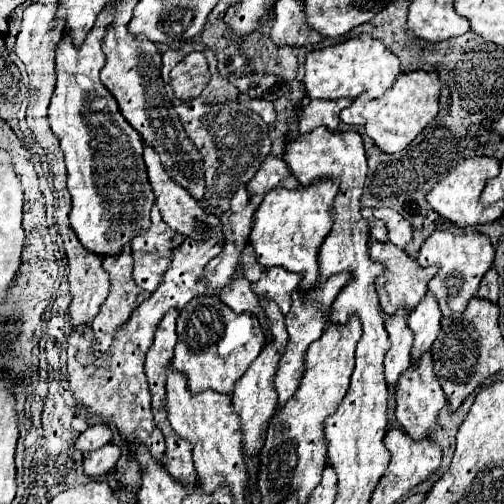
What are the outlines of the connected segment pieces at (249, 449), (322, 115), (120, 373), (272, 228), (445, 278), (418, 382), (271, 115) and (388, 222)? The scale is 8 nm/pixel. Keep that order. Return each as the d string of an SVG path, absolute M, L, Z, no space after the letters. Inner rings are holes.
M259 300L261 308L265 310L265 330L269 334L269 346L265 346L261 350L261 354L257 356L257 360L245 370L245 374L235 382L233 388L233 410L239 414L239 422L241 422L241 432L243 432L243 452L247 456L259 456L263 444L265 444L265 436L267 436L267 426L271 416L275 414L277 408L277 392L275 392L275 370L279 366L279 358L283 356L283 350L287 346L287 330L285 330L285 322L283 322L283 314L279 310L279 306L275 306L275 302L267 302L267 300Z
M341 98L335 102L319 102L319 100L309 100L305 102L307 106L301 108L299 116L299 132L309 132L317 126L327 126L329 130L337 130L339 126L339 112L347 106L351 106L351 98Z
M223 234L209 236L207 240L191 240L185 238L185 242L173 250L171 266L165 274L163 284L151 294L149 300L145 300L123 324L113 340L113 346L107 352L107 358L75 358L75 330L69 336L67 346L67 370L69 370L69 384L73 390L73 396L77 402L87 406L87 410L95 416L99 416L105 424L111 424L119 430L121 438L127 440L131 446L143 444L153 460L163 464L165 456L165 440L157 424L153 422L151 412L151 394L145 378L145 354L153 344L155 330L163 316L169 310L181 310L191 298L203 296L207 292L207 280L205 280L205 266L211 258L215 258L223 250Z
M321 178L311 182L309 186L299 186L295 190L287 188L273 188L265 194L261 206L255 212L253 230L249 236L251 246L257 252L259 262L265 268L273 264L283 266L289 272L303 272L303 282L299 284L301 290L311 288L319 278L319 262L317 254L331 230L331 202L339 192L337 178Z
M437 230L423 242L417 262L419 266L431 266L431 264L439 266L439 272L429 282L429 290L435 294L443 318L459 318L465 312L467 302L475 296L479 288L481 274L485 274L493 266L493 256L495 250L489 238L475 230L459 234L449 230Z
M425 352L417 362L411 362L411 366L399 376L395 400L397 400L397 408L395 408L397 422L403 426L403 430L411 438L421 440L433 432L433 428L437 424L437 414L445 406L447 398L433 372L433 358L429 352Z
M251 98L247 102L247 108L257 112L267 124L273 124L275 122L275 108L273 108L273 102L267 102L267 100L261 100L261 98Z
M377 208L375 210L375 218L383 220L387 230L389 230L389 242L393 242L397 248L405 248L409 242L411 242L411 224L401 216L397 214L395 210L391 208Z

